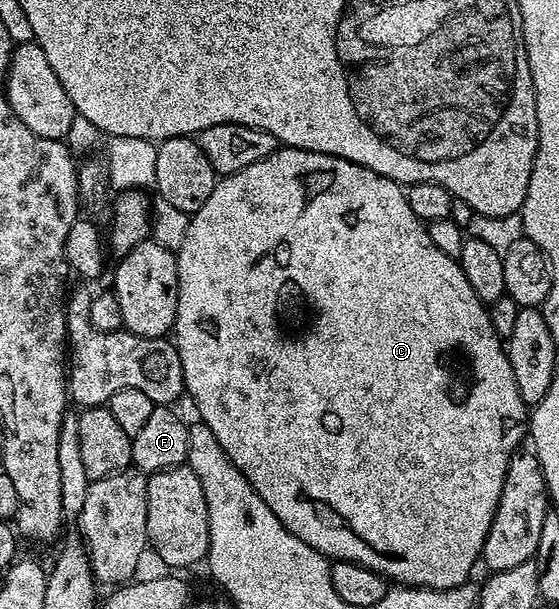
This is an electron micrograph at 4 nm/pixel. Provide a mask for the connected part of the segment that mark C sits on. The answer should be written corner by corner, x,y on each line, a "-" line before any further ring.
281,146
267,158
259,158
259,162
251,162
251,166
243,166
243,170
218,179
215,190
211,190
211,198
207,198
207,202
203,202
203,206
199,206
199,210
190,215
187,234
181,247
176,249
176,254
179,266
179,306
172,335
183,366
185,392
197,403
200,423
207,425
211,434
215,434
219,446
223,446
223,454
227,454
227,458
235,462
243,478
251,482
255,494
259,494
259,498
263,498
263,502
271,506
271,514
275,514
275,518
279,518
279,522
283,522
283,526
291,530
291,534
295,534
299,542
307,542
311,550
319,550
319,554
330,561
346,560
367,566
367,570
375,570
394,585
447,590
466,583
472,577
469,575
472,574
473,567
481,560
487,530
491,530
491,522
499,506
499,494
503,494
503,478
507,478
507,466
514,452
522,447
521,439
526,439
531,408
523,402
523,398
519,398
519,386
515,386
515,370
511,370
503,338
495,330
495,326
491,326
488,307
479,298
479,294
471,290
471,282
467,282
467,274
463,274
458,257
443,254
443,250
439,250
439,246
431,242
425,221
417,217
415,210
411,210
409,197
402,185
391,178
383,178
383,174
375,174
375,170
367,170
367,166
359,166
338,156

